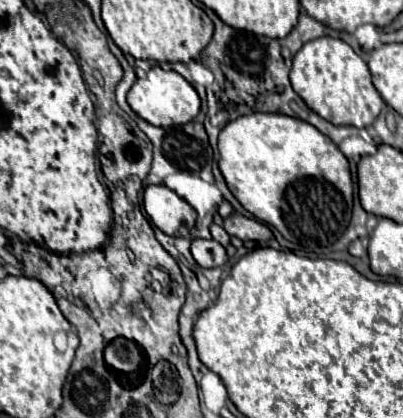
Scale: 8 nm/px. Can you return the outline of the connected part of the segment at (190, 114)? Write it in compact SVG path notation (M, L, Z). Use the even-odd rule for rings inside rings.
M153 66L145 74L145 78L137 78L137 82L127 92L127 102L143 120L163 128L191 122L199 114L201 104L195 88L181 74L177 74L175 70L163 70L161 66Z

